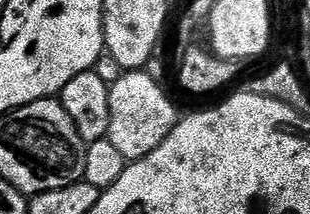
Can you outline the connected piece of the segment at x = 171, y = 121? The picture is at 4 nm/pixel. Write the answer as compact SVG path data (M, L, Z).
M125 72L121 79L110 85L111 128L108 140L123 152L127 160L136 160L155 152L159 144L169 135L179 121L179 113L173 107L165 90L152 78L149 72Z

